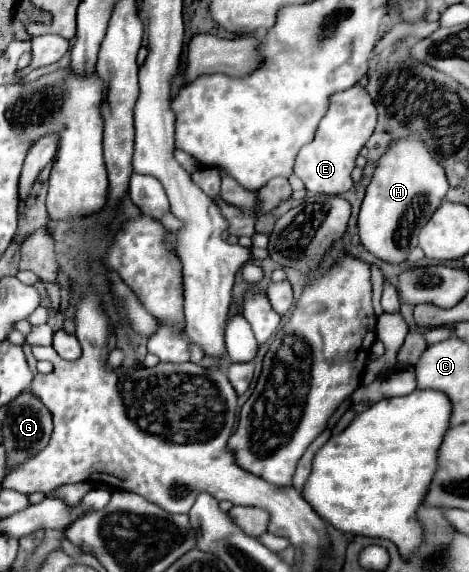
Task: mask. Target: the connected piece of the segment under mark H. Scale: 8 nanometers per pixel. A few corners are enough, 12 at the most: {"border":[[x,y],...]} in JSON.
{"border":[[420,139],[382,157],[358,215],[376,259],[404,263],[448,179]]}

